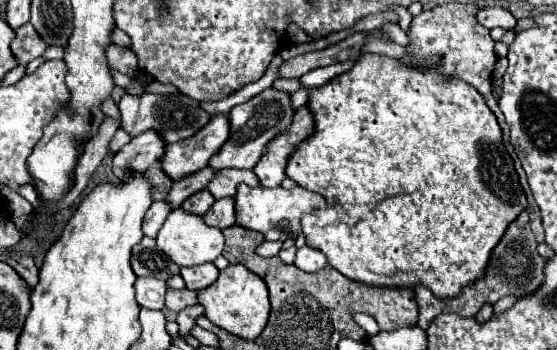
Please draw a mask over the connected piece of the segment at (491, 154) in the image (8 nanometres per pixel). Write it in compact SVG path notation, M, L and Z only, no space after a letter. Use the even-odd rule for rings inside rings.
M361 54L359 60L357 60L357 64L355 64L349 72L345 72L345 74L341 74L341 76L329 80L327 84L323 84L323 86L319 86L319 88L311 88L311 92L309 92L309 108L311 108L311 112L313 112L313 116L315 116L315 134L313 134L309 140L305 140L305 142L299 144L299 148L291 154L289 164L287 164L287 168L285 168L285 174L287 174L291 180L295 180L299 186L303 186L303 188L307 188L307 190L313 190L313 192L321 194L321 196L327 200L327 210L323 210L323 212L311 212L311 214L305 214L305 216L301 218L301 226L303 226L303 234L305 234L305 238L307 238L307 246L311 246L311 248L315 248L315 250L321 250L321 252L327 256L327 264L331 264L331 266L333 266L335 270L339 270L343 276L347 276L347 278L351 278L351 280L355 280L355 282L367 284L367 286L377 286L377 288L415 288L415 286L425 286L425 288L429 288L437 298L441 298L441 296L453 298L453 296L461 294L461 290L467 286L469 280L473 282L473 280L485 276L485 266L489 266L489 258L491 258L493 246L497 246L497 242L503 238L503 234L505 234L505 230L509 228L509 224L527 208L527 196L525 196L525 192L523 192L523 188L521 188L521 184L519 184L519 176L517 176L517 172L515 172L515 168L513 168L511 156L509 156L509 154L505 152L505 148L501 146L501 128L499 128L499 124L497 124L497 118L495 118L495 114L489 110L489 106L485 104L483 96L481 96L473 86L469 86L469 84L463 82L463 80L447 82L447 80L445 80L441 74L437 74L435 70L429 70L429 72L411 70L409 66L405 66L405 64L401 66L399 60L393 60L393 58L389 58L389 56L381 56L381 54Z

